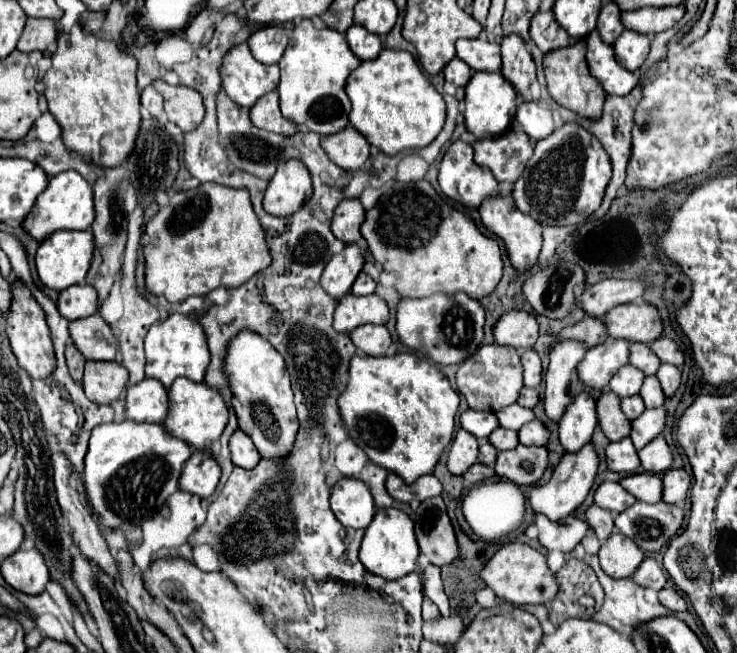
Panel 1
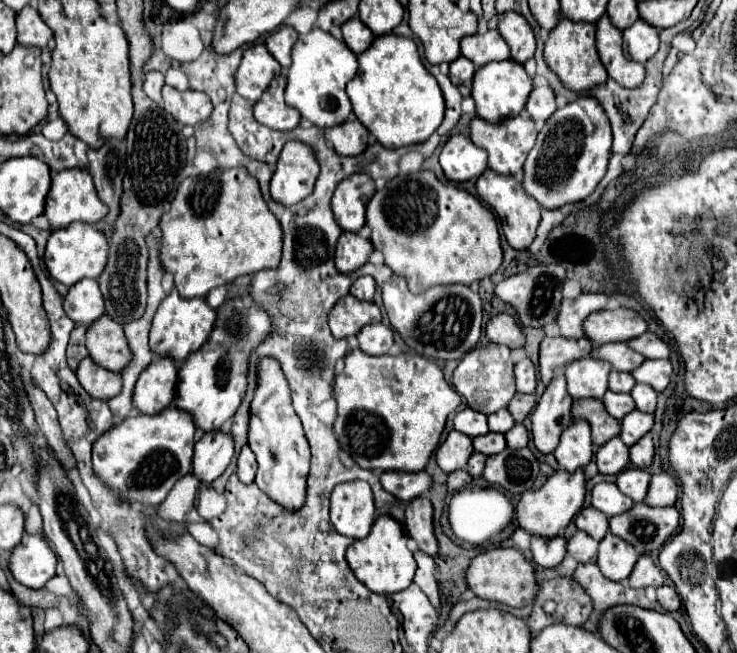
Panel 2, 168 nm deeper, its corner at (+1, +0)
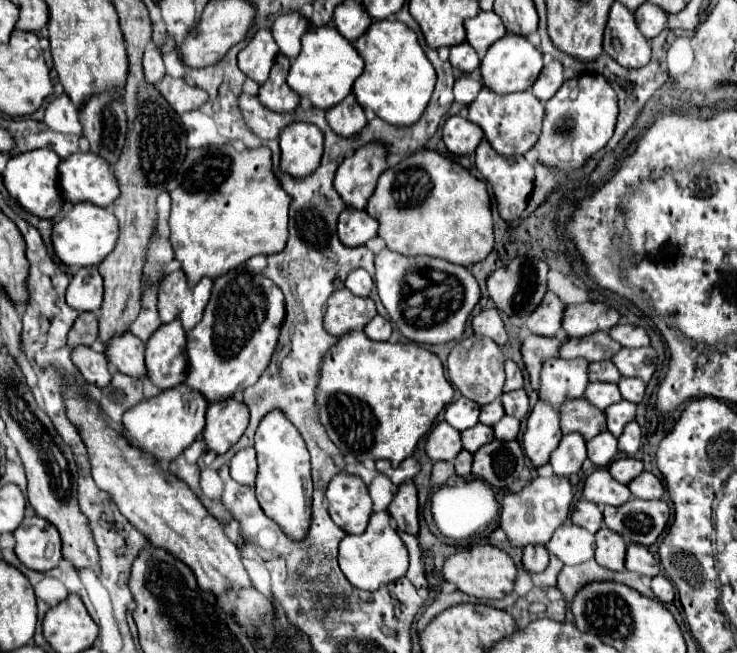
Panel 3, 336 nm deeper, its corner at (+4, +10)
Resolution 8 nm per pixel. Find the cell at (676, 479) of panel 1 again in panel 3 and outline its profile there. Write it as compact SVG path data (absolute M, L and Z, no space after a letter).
M642 472L628 484L628 488L636 498L662 498L664 494L662 480L656 478L652 472Z

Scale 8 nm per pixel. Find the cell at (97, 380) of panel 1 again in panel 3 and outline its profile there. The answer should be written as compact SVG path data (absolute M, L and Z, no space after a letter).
M76 346L72 350L72 362L82 372L88 384L94 384L98 388L104 388L110 384L112 374L108 370L108 360L102 352L96 352L88 346Z

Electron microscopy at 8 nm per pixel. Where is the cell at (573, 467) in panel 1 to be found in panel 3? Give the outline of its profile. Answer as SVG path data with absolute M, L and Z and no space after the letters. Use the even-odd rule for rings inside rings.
M538 476L530 484L526 484L518 494L506 494L502 502L500 528L510 538L512 546L524 548L526 544L546 544L554 530L564 524L572 506L572 484L562 476ZM528 506L532 506L532 518L528 518Z

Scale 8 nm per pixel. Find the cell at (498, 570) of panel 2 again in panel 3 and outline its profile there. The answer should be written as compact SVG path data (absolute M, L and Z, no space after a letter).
M478 544L466 550L460 550L456 554L452 554L444 568L442 574L448 582L454 582L458 586L460 592L468 594L468 596L476 596L476 598L504 598L514 590L514 582L516 582L516 564L510 558L510 554L506 554L504 550L500 550L498 546L492 544Z

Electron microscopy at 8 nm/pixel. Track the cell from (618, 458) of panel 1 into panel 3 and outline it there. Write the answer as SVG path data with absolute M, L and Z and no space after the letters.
M602 432L596 438L586 442L588 446L588 458L594 466L606 468L618 454L618 438L612 436L610 432Z

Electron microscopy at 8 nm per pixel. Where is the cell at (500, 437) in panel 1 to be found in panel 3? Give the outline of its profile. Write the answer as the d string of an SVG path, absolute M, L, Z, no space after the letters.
M476 424L476 426L462 432L462 446L472 454L480 446L484 446L484 444L488 444L492 440L494 440L494 432L492 432L490 426L484 426L484 424Z

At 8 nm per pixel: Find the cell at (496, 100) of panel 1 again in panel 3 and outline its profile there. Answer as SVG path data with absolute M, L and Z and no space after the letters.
M514 34L504 36L504 40L498 40L496 44L492 44L492 48L488 48L486 56L480 62L482 84L492 88L492 92L500 96L512 94L512 92L524 92L532 88L532 84L540 76L540 70L542 70L542 54L528 40Z

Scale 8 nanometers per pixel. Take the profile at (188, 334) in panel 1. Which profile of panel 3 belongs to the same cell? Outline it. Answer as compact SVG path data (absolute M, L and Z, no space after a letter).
M182 270L168 274L158 290L158 314L162 324L180 320L186 332L192 330L202 320L204 308L210 300L210 290L210 278L202 278L194 288L190 288Z

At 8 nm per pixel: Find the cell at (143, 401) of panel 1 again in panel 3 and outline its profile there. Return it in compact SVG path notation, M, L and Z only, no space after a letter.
M178 320L162 324L146 344L146 378L160 390L174 388L186 376L186 334Z

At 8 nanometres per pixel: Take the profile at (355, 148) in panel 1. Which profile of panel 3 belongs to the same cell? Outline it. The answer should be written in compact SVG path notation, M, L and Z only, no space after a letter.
M354 94L346 96L338 106L326 110L326 120L338 136L356 136L364 126L366 126L366 116L364 108L356 102Z

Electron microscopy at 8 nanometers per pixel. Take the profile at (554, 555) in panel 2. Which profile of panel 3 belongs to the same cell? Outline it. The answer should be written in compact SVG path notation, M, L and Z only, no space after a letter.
M528 544L528 548L524 548L522 562L524 562L524 568L528 572L542 572L548 566L548 560L550 560L550 554L548 554L546 546Z

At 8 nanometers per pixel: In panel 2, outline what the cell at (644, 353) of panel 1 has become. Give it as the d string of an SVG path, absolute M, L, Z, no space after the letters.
M625 342L603 344L599 348L593 348L589 356L595 360L605 360L613 366L613 370L621 372L631 372L635 366L639 366L639 362L645 360L641 354L635 354L635 350L631 350Z

